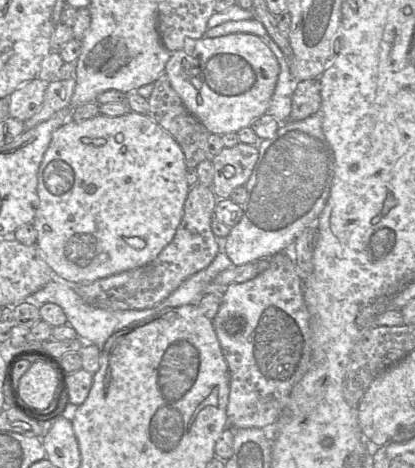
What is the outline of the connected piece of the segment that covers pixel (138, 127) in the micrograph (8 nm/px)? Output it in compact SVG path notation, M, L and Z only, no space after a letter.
M128 111L121 116L99 113L90 119L76 122L69 120L53 132L51 142L38 170L37 193L39 206L32 224L38 236L36 247L58 280L75 284L88 283L110 275L141 267L154 258L172 241L184 215L184 204L190 187L187 183L188 168L184 153L177 141L146 114Z

